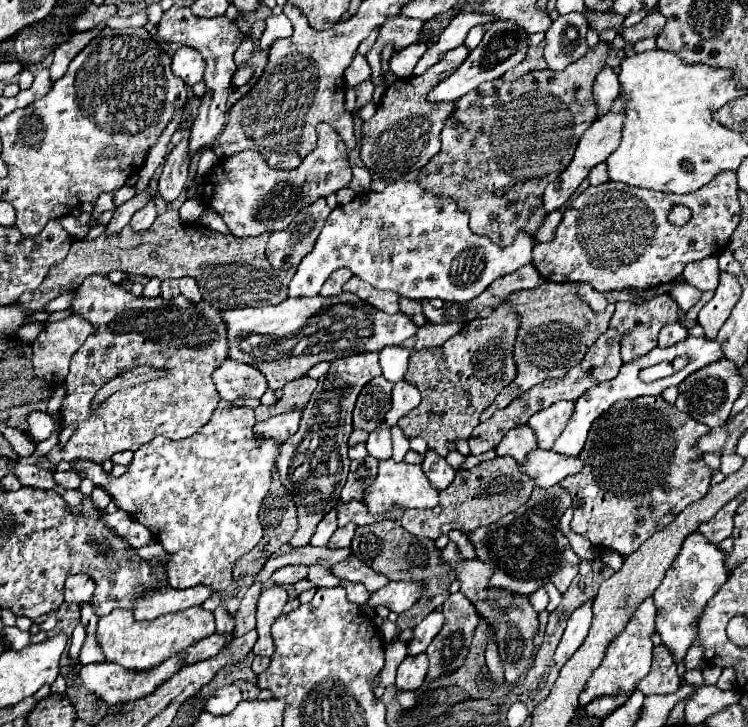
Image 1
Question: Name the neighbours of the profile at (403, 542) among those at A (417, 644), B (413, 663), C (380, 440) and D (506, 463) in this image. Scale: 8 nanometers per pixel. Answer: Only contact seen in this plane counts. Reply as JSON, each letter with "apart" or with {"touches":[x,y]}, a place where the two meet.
{"A":{"touches":[424,617]},"B":"apart","C":"apart","D":{"touches":[413,534]}}

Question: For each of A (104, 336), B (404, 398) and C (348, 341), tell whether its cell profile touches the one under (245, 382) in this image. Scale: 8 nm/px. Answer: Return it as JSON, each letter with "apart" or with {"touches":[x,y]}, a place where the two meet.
{"A":{"touches":[213,378]},"B":"apart","C":{"touches":[252,366]}}

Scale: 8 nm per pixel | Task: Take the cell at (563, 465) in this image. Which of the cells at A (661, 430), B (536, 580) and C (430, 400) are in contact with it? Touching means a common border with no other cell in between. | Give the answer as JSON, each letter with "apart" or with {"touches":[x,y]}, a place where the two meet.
{"A":{"touches":[577,472]},"B":{"touches":[548,487]},"C":"apart"}

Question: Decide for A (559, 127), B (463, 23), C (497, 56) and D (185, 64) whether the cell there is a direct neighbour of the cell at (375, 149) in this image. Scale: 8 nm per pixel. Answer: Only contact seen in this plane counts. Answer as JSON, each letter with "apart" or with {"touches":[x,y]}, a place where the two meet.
{"A":{"touches":[439,137]},"B":{"touches":[438,61]},"C":{"touches":[440,81]},"D":"apart"}

